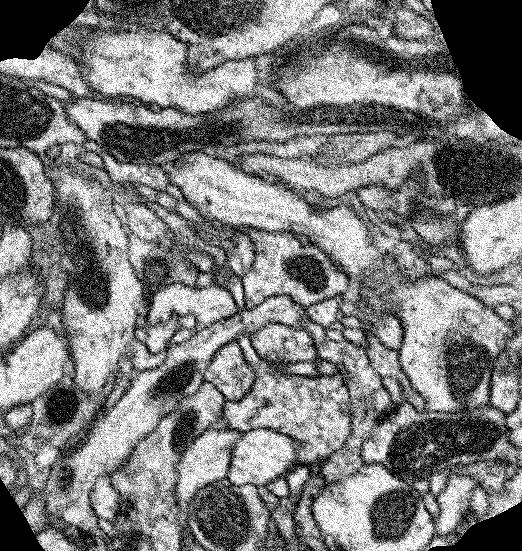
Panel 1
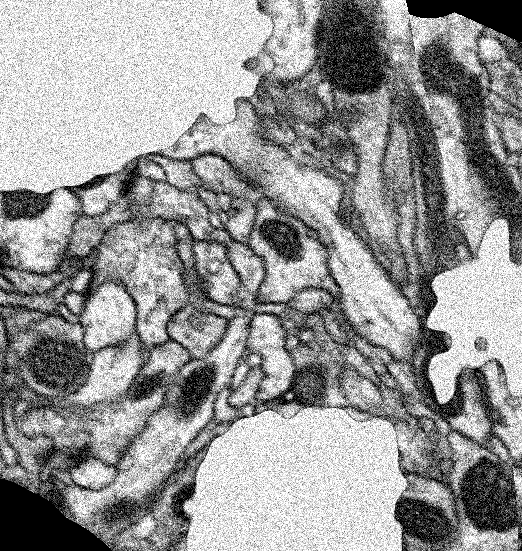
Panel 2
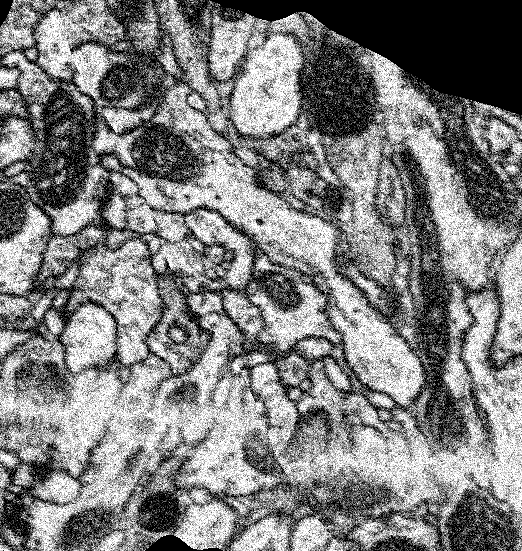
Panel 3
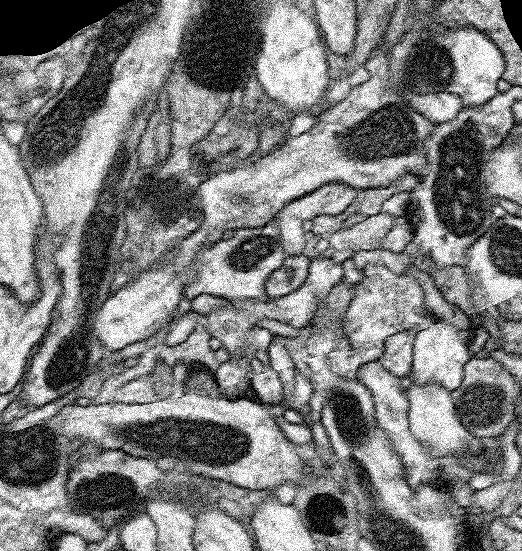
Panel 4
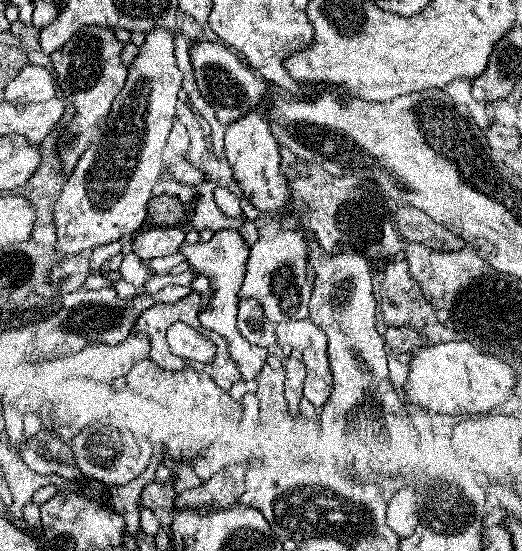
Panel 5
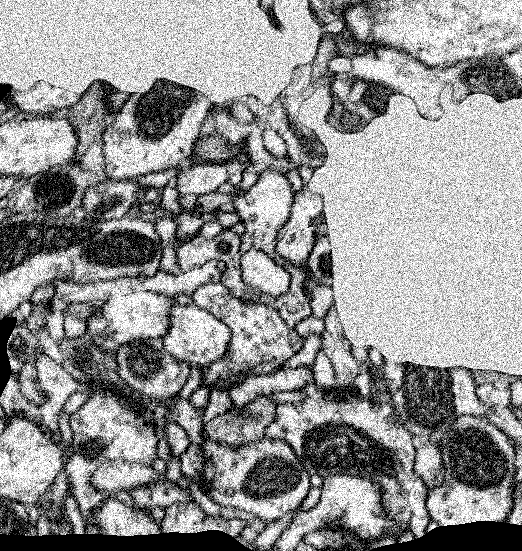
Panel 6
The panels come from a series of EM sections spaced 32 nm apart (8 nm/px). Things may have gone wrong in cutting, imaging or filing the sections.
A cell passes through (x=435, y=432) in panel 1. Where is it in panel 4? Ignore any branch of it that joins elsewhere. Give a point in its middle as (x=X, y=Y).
(x=450, y=210)

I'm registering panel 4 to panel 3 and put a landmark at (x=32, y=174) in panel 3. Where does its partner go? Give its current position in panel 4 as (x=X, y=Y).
(x=487, y=206)

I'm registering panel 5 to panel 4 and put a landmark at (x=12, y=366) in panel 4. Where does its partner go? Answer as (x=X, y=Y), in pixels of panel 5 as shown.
(x=233, y=34)

